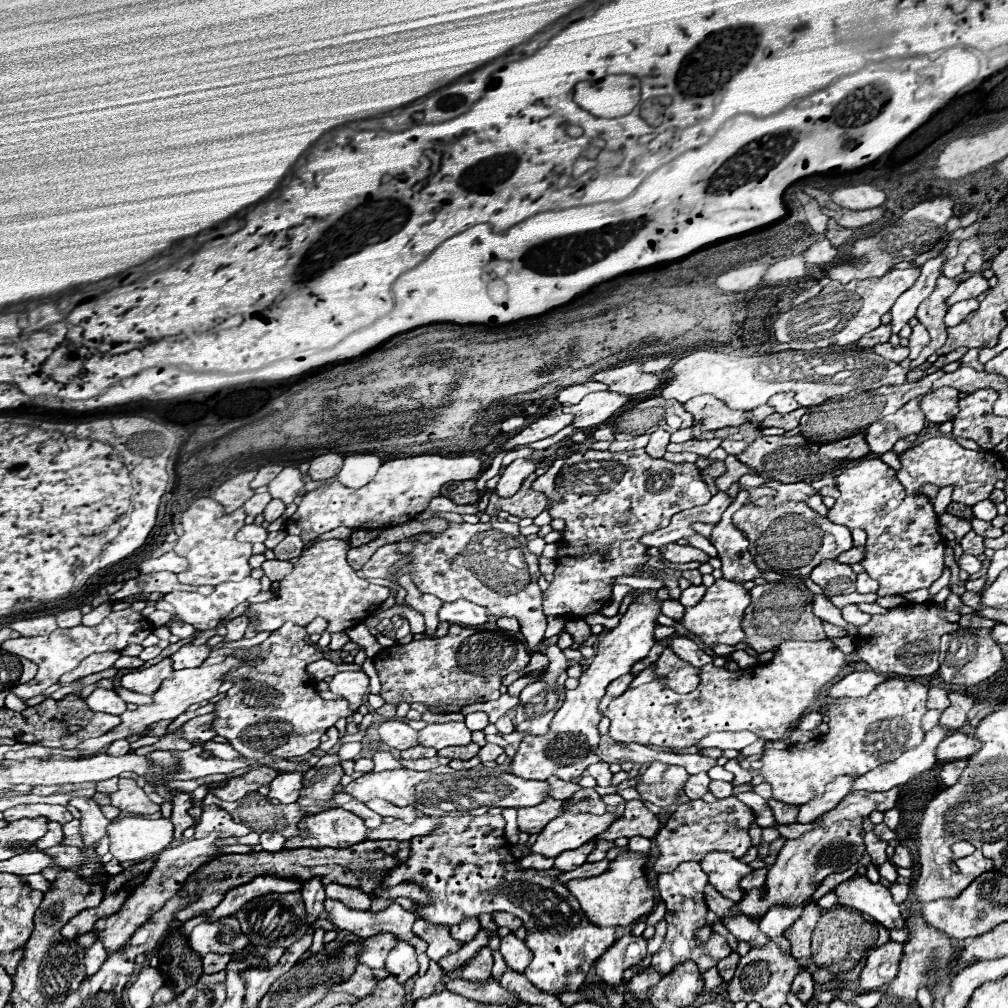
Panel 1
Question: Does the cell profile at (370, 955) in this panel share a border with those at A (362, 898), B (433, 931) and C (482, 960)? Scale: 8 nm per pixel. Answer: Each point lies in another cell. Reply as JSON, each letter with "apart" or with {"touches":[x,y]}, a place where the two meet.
{"A":"apart","B":"apart","C":"apart"}

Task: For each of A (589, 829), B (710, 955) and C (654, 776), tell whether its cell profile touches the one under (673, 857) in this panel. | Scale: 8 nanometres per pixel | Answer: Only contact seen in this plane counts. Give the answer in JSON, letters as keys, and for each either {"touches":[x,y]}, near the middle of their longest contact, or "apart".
{"A":"apart","B":{"touches":[678,865]},"C":"apart"}

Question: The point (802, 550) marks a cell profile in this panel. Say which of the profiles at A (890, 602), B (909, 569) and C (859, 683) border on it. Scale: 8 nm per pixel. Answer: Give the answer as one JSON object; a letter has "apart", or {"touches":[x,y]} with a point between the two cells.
{"A":"apart","B":{"touches":[838,523]},"C":"apart"}

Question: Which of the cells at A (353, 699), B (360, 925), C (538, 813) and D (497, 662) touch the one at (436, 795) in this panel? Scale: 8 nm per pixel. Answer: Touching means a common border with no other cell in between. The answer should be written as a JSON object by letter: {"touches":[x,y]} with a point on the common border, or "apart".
{"A":"apart","B":"apart","C":{"touches":[533,805]},"D":"apart"}

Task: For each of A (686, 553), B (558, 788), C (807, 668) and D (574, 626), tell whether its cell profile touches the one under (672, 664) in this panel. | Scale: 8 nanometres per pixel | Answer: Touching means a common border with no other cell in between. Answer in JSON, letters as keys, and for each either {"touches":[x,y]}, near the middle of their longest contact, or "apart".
{"A":"apart","B":"apart","C":{"touches":[676,691]},"D":"apart"}

